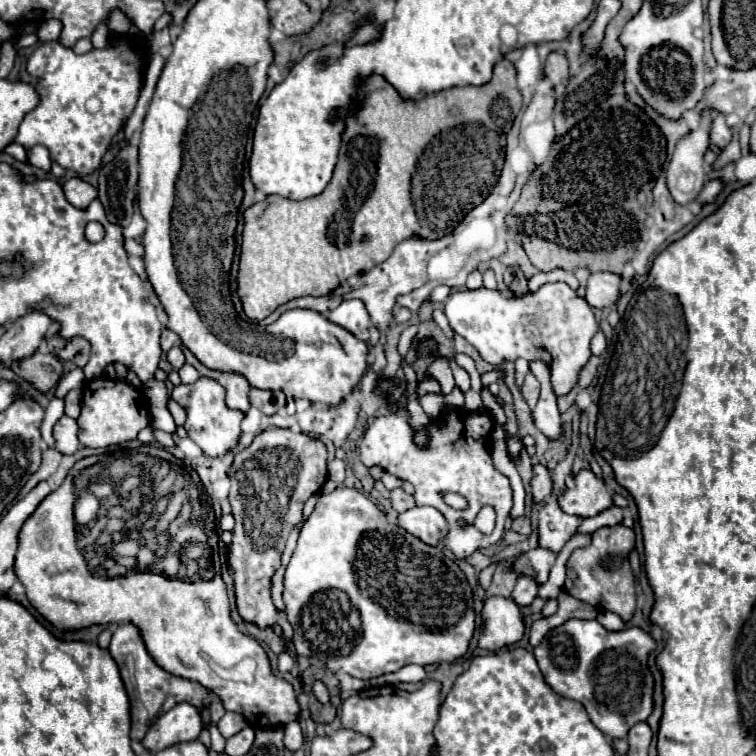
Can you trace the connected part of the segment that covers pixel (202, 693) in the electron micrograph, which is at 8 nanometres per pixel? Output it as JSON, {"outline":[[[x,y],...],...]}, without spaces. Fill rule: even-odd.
{"outline":[[[120,624],[116,630],[114,630],[114,636],[112,636],[112,642],[110,642],[110,654],[114,658],[114,662],[118,664],[120,668],[120,676],[124,680],[124,686],[126,686],[126,692],[130,696],[130,714],[132,714],[132,730],[130,730],[130,738],[134,740],[140,740],[148,726],[164,712],[168,712],[174,704],[178,702],[188,702],[192,706],[198,708],[198,712],[202,712],[206,706],[212,704],[212,692],[206,690],[204,686],[196,684],[196,682],[190,682],[186,678],[178,678],[178,676],[172,676],[168,674],[166,670],[162,670],[154,660],[152,656],[148,654],[146,646],[144,646],[144,640],[142,640],[142,634],[140,630],[134,626],[134,624]]]}

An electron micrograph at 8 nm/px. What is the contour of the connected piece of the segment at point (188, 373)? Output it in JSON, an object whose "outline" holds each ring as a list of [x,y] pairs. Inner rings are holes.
{"outline":[[[184,364],[184,366],[178,370],[178,374],[180,374],[180,378],[182,378],[182,384],[192,384],[192,382],[196,382],[196,380],[200,378],[198,370],[196,370],[194,366],[190,366],[190,364]]]}

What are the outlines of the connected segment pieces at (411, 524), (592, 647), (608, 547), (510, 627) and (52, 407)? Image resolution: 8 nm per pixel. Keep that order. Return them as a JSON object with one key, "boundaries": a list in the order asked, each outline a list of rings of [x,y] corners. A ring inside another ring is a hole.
{"boundaries":[[[[414,506],[398,516],[398,526],[428,546],[442,546],[448,534],[446,518],[430,506]]],[[[568,620],[544,636],[534,656],[546,684],[556,694],[584,704],[602,734],[626,738],[630,728],[654,710],[654,674],[648,668],[652,650],[656,650],[656,640],[638,626],[610,632],[598,620]]],[[[624,524],[600,528],[592,534],[592,542],[584,548],[576,548],[568,560],[568,576],[564,592],[588,602],[600,610],[616,612],[628,622],[636,610],[636,582],[630,570],[630,552],[634,550],[634,530]]],[[[492,596],[484,602],[484,610],[482,610],[482,618],[484,618],[484,630],[480,634],[480,648],[496,652],[502,646],[510,646],[518,640],[522,640],[524,636],[524,620],[522,620],[522,612],[520,606],[504,596]]],[[[54,396],[48,404],[48,408],[46,408],[46,416],[44,416],[44,422],[42,422],[42,440],[46,442],[46,446],[54,446],[52,428],[62,414],[64,414],[64,398]]]]}

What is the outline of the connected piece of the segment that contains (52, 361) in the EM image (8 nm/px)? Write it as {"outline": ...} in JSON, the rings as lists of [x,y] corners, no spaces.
{"outline":[[[36,352],[30,358],[24,358],[24,362],[12,364],[12,370],[18,378],[32,384],[38,392],[48,394],[56,388],[60,378],[64,376],[64,360],[60,360],[56,354]]]}

